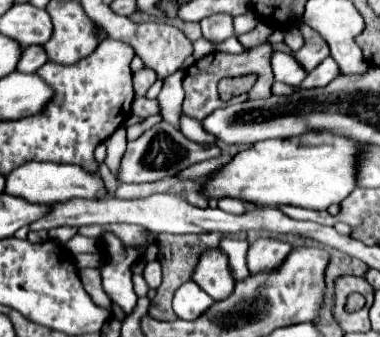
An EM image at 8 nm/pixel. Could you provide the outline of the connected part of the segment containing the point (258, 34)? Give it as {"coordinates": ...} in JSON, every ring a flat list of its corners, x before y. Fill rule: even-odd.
{"coordinates":[[259,20,255,29,249,33,242,34,242,37,238,37,238,41,240,41,242,45,246,45,246,47,252,49,252,47,256,47,256,45,270,44,268,38,272,32,273,29,271,27]]}

